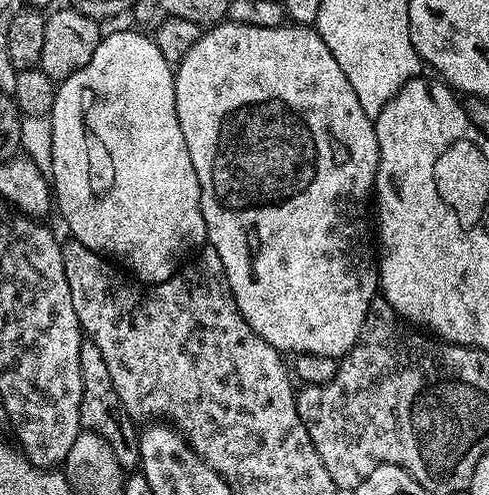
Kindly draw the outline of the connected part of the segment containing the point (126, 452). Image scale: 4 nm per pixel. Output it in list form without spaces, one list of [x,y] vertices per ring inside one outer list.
[[[88,337],[83,338],[80,345],[80,369],[82,370],[80,421],[83,428],[104,437],[104,441],[112,445],[112,453],[116,453],[116,461],[120,461],[122,468],[137,468],[139,428],[124,409],[120,393],[116,393],[116,385],[112,385],[112,373],[108,373],[108,364],[105,363],[100,348]]]

